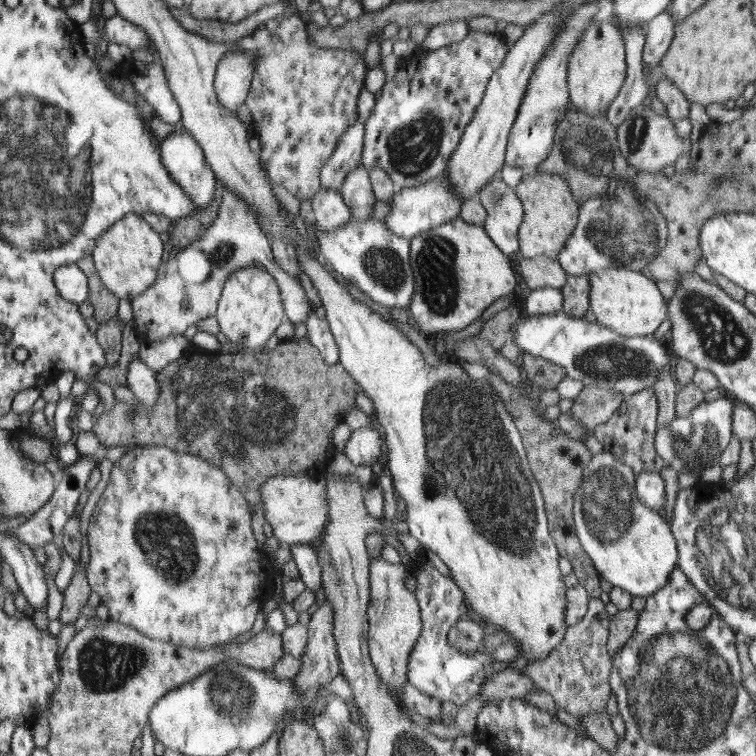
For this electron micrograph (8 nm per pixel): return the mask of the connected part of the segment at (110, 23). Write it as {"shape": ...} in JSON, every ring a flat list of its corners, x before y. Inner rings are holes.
{"shape":[[116,15,113,18,104,20,102,27,102,31,106,33,104,38,107,41,127,45,131,52,142,46,147,46,152,52,153,58,155,58,156,50,152,48,150,40,148,40,148,34,136,24,132,24,132,22,128,22,128,20]]}

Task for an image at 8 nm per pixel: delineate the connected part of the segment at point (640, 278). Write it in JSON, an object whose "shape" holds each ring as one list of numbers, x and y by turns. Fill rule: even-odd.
{"shape":[[610,267,600,269,596,273,588,273,591,286,591,308,590,311,596,316,600,325,606,326,624,337,646,337,653,335,664,320,668,307,664,296,660,293,658,286,648,278,642,271,633,271,626,267]]}

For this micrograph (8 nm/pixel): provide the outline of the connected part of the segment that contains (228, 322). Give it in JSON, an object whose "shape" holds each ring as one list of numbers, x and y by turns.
{"shape":[[258,266,240,267,228,277,219,300,216,318,222,334,233,344,243,344,244,349,260,350,282,324,282,289,276,278]]}

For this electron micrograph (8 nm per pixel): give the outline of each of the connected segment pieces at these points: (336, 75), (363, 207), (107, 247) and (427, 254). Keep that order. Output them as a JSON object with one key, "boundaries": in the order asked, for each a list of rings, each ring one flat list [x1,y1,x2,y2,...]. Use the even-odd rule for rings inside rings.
{"boundaries":[[[300,13,295,16,283,16,267,20,256,27,252,34,239,38,236,43,236,51,238,53,252,53,256,59,256,66,254,66,254,78,251,80,250,90,246,97,245,104,250,108,252,113,252,125,258,128,257,136,260,139,260,147,262,153,259,158,262,158,263,166,268,172,268,176,272,182,276,182,281,187,286,188,300,201,311,199,316,193,323,188,322,179,320,178,320,169,324,168,324,163,330,160,332,153,335,153,336,146,338,146,340,138,344,136,348,128,360,122,359,113,359,96,360,90,366,85,366,64,364,64,364,56,359,54,356,49,336,49,336,48,318,48,314,44,314,38,310,42,308,38,308,22,300,17]],[[363,164,352,169,348,177,344,177,344,184,340,189,344,202,352,210,352,219,368,219,372,217,372,209,376,202,375,191,372,190,369,171]],[[127,214,120,221,116,221,110,229,98,238,93,256,94,264,102,283,119,299,132,300,140,296,146,289,150,289,158,266,162,262,162,240,151,223,141,215]],[[459,216,456,219,436,228,422,231,411,241,411,266,416,278,415,292,408,306,412,324,425,333,462,330,472,324,482,312,500,296,514,290,514,272,510,260,503,251,492,242,483,226,464,222]]]}

